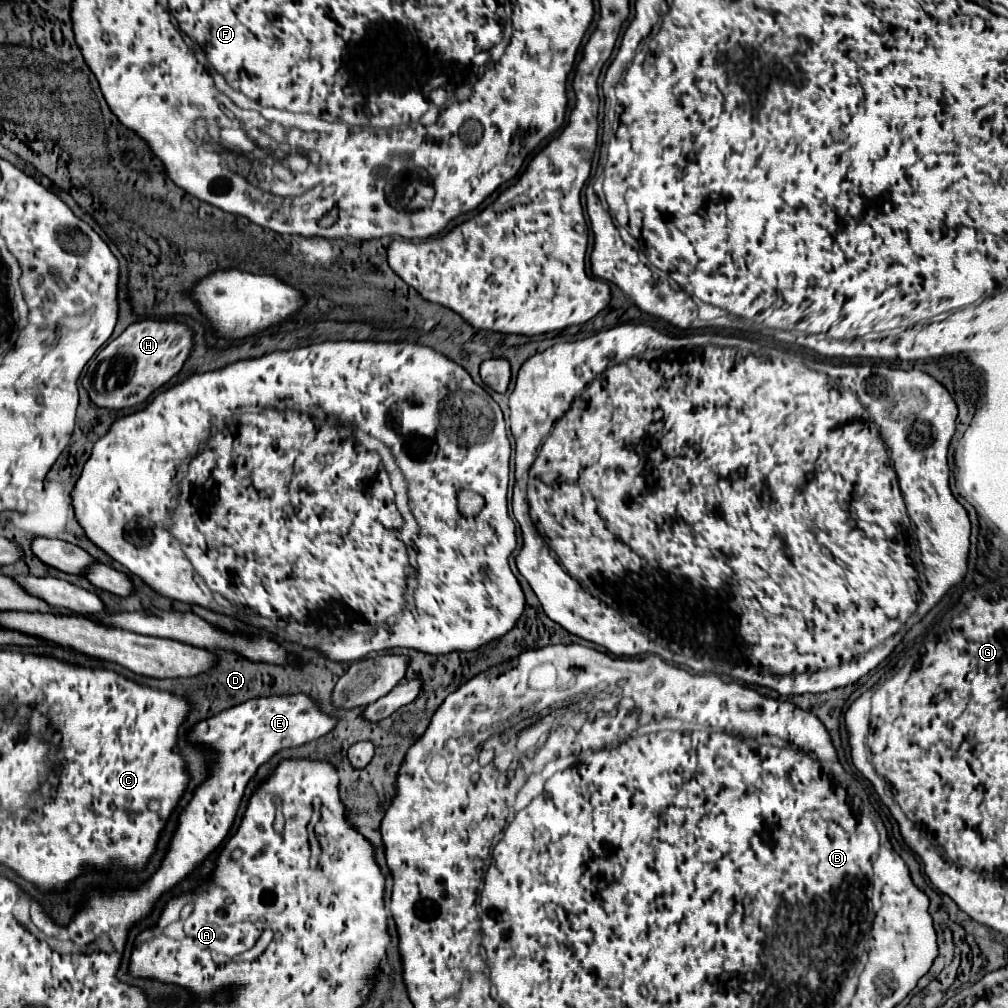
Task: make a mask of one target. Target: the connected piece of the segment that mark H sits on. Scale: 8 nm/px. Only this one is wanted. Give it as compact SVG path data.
M144 319L132 323L86 365L82 387L98 407L126 409L142 405L156 389L168 383L184 365L192 347L192 331L174 319Z

